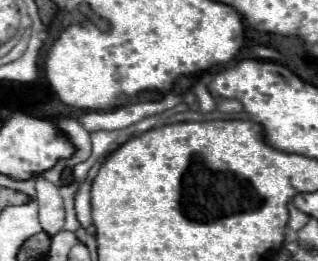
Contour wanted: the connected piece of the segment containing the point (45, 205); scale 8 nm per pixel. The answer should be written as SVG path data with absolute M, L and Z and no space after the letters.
M36 177L36 191L40 207L40 225L48 235L56 235L64 227L64 207L58 187L44 177Z

